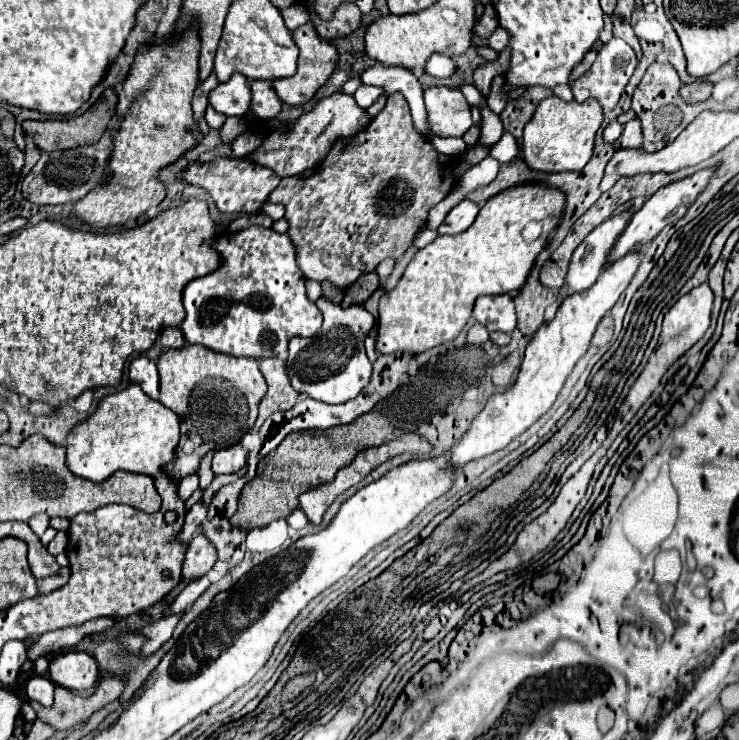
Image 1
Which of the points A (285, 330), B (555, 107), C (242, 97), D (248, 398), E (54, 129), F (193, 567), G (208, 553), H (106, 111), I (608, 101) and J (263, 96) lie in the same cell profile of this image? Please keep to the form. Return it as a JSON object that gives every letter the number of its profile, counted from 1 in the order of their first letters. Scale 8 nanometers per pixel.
{"A":1,"B":2,"C":3,"D":4,"E":5,"F":6,"G":6,"H":5,"I":7,"J":8}

